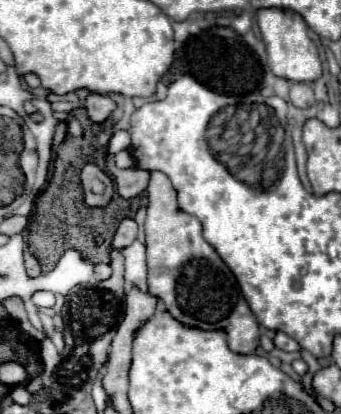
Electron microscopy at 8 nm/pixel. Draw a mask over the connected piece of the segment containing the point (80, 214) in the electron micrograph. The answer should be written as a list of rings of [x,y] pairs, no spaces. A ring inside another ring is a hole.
[[[85,107],[75,109],[69,113],[67,119],[69,131],[63,141],[63,145],[57,151],[53,177],[47,185],[47,189],[39,195],[35,203],[35,215],[29,225],[29,239],[63,239],[63,251],[67,249],[79,249],[85,257],[89,257],[93,263],[109,263],[109,251],[111,241],[117,231],[117,225],[121,219],[129,217],[129,201],[115,197],[107,207],[93,209],[83,201],[83,189],[79,181],[79,171],[85,163],[97,163],[99,167],[105,165],[107,157],[107,145],[113,135],[113,121],[107,119],[105,123],[93,123],[87,117]],[[93,231],[103,235],[103,243],[99,245],[93,239]]]

